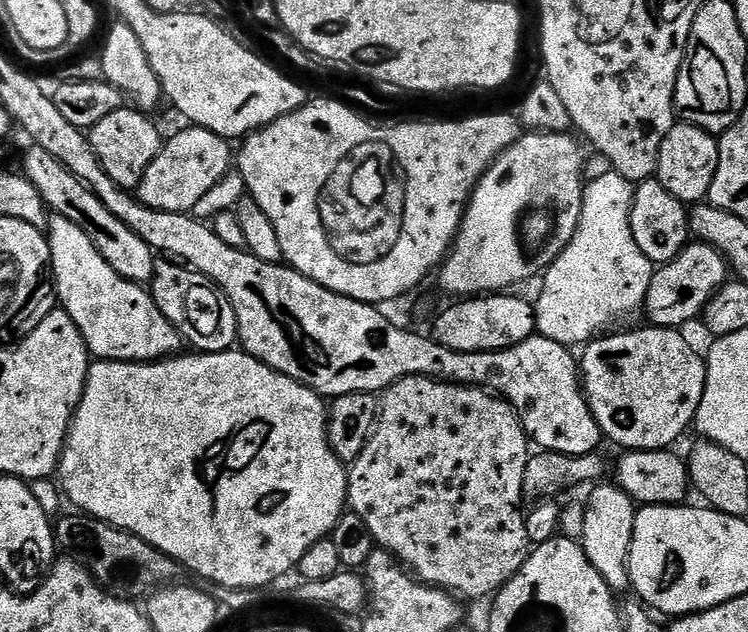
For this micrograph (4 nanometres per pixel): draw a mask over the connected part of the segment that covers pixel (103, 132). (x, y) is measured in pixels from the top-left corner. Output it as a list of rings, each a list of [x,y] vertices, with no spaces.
[[[125,106],[114,110],[114,114],[106,114],[106,118],[102,118],[102,122],[95,124],[87,133],[88,141],[92,143],[92,153],[98,158],[102,170],[110,174],[119,188],[139,189],[142,174],[146,174],[146,166],[150,166],[150,162],[154,162],[160,153],[160,128],[148,116],[151,115],[135,107]]]

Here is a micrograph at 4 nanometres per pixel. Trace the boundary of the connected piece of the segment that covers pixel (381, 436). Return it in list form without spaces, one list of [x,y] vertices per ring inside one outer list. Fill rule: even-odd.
[[[407,376],[384,389],[378,400],[378,415],[374,431],[368,438],[368,445],[362,454],[348,468],[347,507],[362,522],[366,522],[370,534],[376,539],[383,551],[392,553],[397,561],[417,580],[431,584],[433,588],[443,588],[457,597],[468,600],[480,600],[483,596],[491,597],[500,591],[508,581],[514,579],[524,565],[530,548],[526,530],[526,512],[520,507],[526,504],[523,492],[523,478],[530,457],[530,441],[516,411],[507,400],[482,388],[469,388],[466,384],[445,384],[442,380],[431,380],[428,376]]]

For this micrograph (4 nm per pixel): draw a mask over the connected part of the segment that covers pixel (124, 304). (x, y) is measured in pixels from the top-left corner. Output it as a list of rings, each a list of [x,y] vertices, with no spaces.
[[[52,214],[48,218],[46,235],[59,307],[74,318],[74,326],[78,326],[89,353],[96,360],[130,360],[133,364],[147,364],[166,360],[181,351],[180,331],[170,323],[166,314],[162,314],[151,291],[144,284],[135,284],[118,275],[114,266],[98,254],[98,246],[90,242],[82,226],[74,226],[70,218]]]

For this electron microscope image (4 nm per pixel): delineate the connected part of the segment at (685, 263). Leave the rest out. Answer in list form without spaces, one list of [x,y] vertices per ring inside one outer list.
[[[703,242],[689,243],[687,248],[681,250],[678,258],[674,258],[669,264],[661,264],[652,273],[652,281],[648,290],[648,296],[644,300],[643,311],[652,315],[651,323],[658,328],[683,329],[683,324],[688,324],[692,319],[699,317],[705,306],[710,302],[710,298],[729,279],[730,269],[728,262],[722,253],[716,248],[711,248],[709,244]]]

